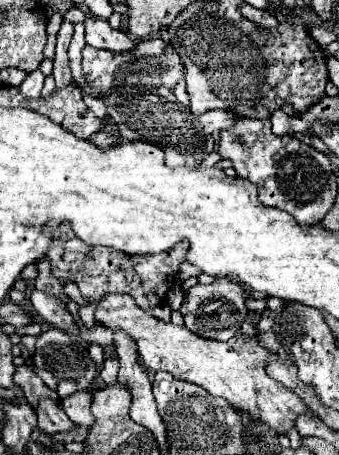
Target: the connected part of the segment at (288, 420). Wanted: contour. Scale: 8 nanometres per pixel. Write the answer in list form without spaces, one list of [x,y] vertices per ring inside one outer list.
[[[129,295],[103,297],[95,311],[95,323],[131,333],[131,337],[137,341],[141,363],[149,371],[169,371],[175,379],[201,385],[211,395],[227,399],[235,409],[249,413],[251,419],[263,421],[277,433],[293,429],[297,417],[301,415],[317,417],[297,395],[267,375],[267,363],[277,361],[279,357],[265,349],[257,337],[235,335],[229,341],[203,339],[191,333],[187,327],[177,327],[171,321],[161,321],[149,315],[147,311],[139,309]]]

